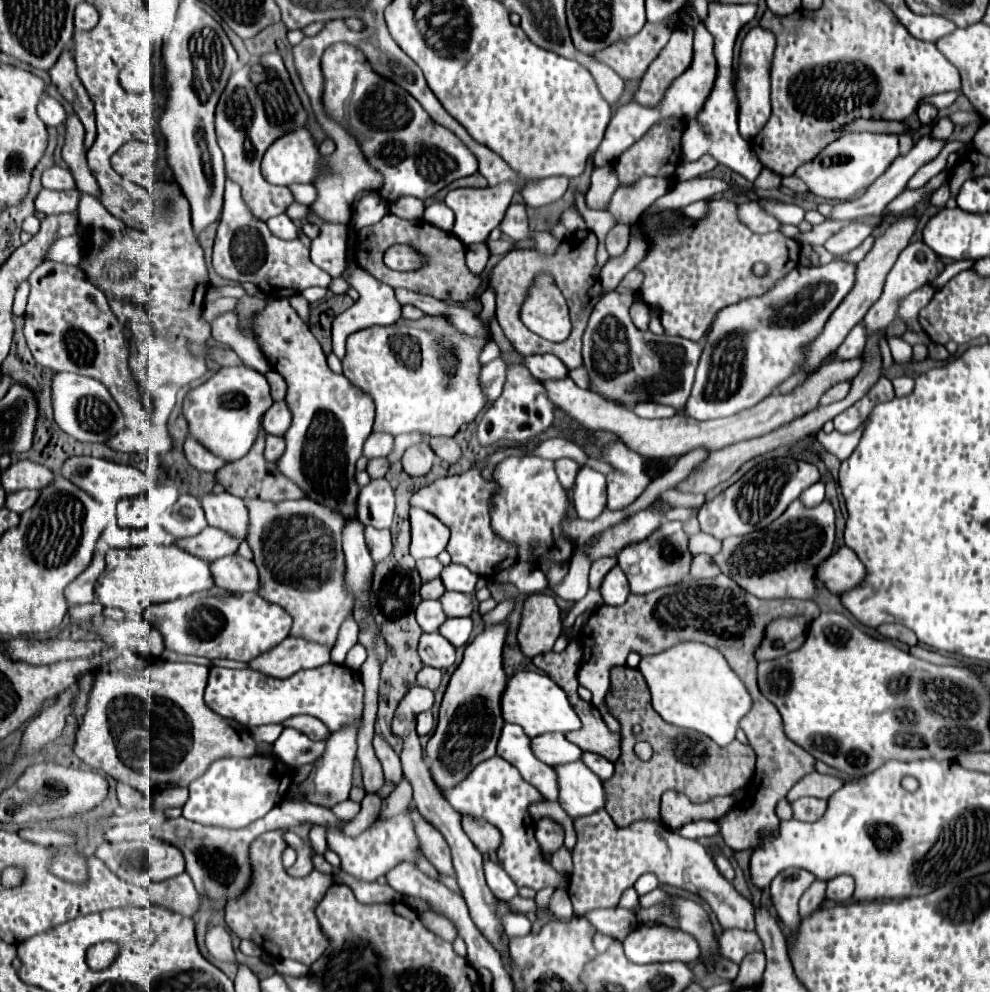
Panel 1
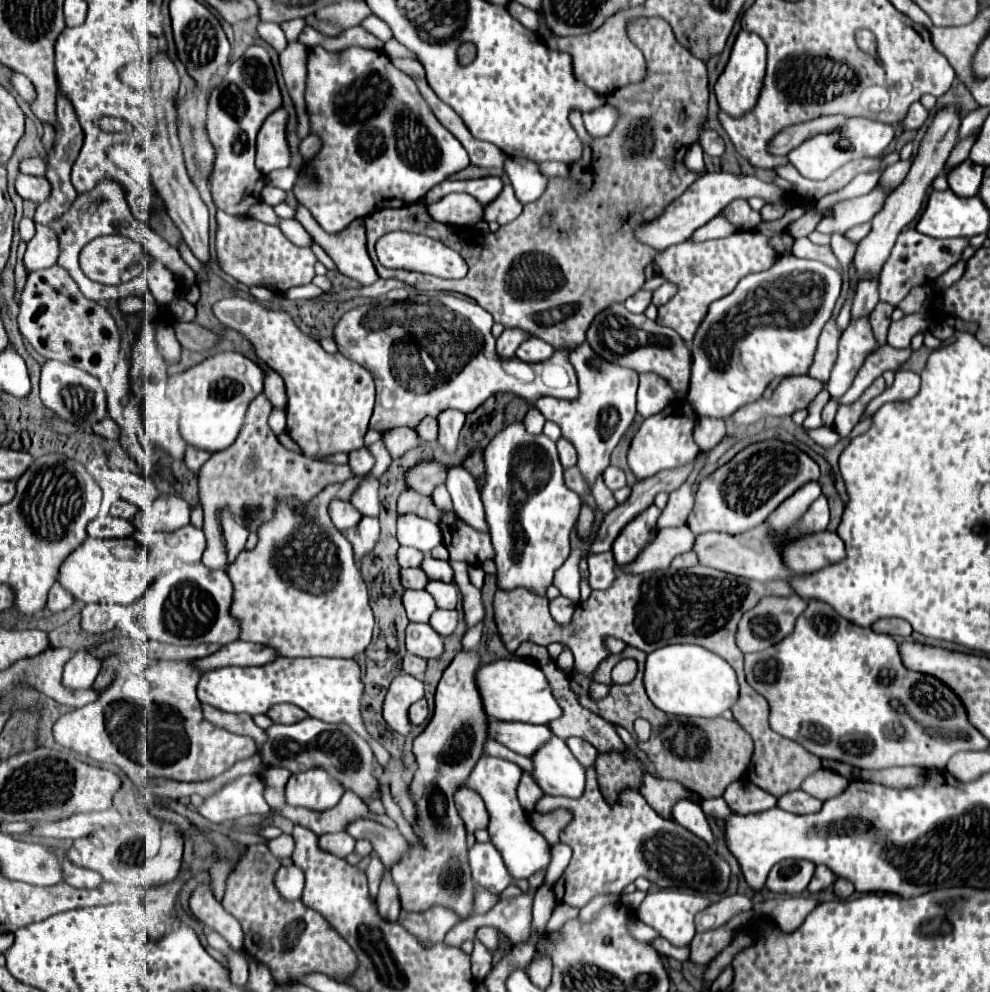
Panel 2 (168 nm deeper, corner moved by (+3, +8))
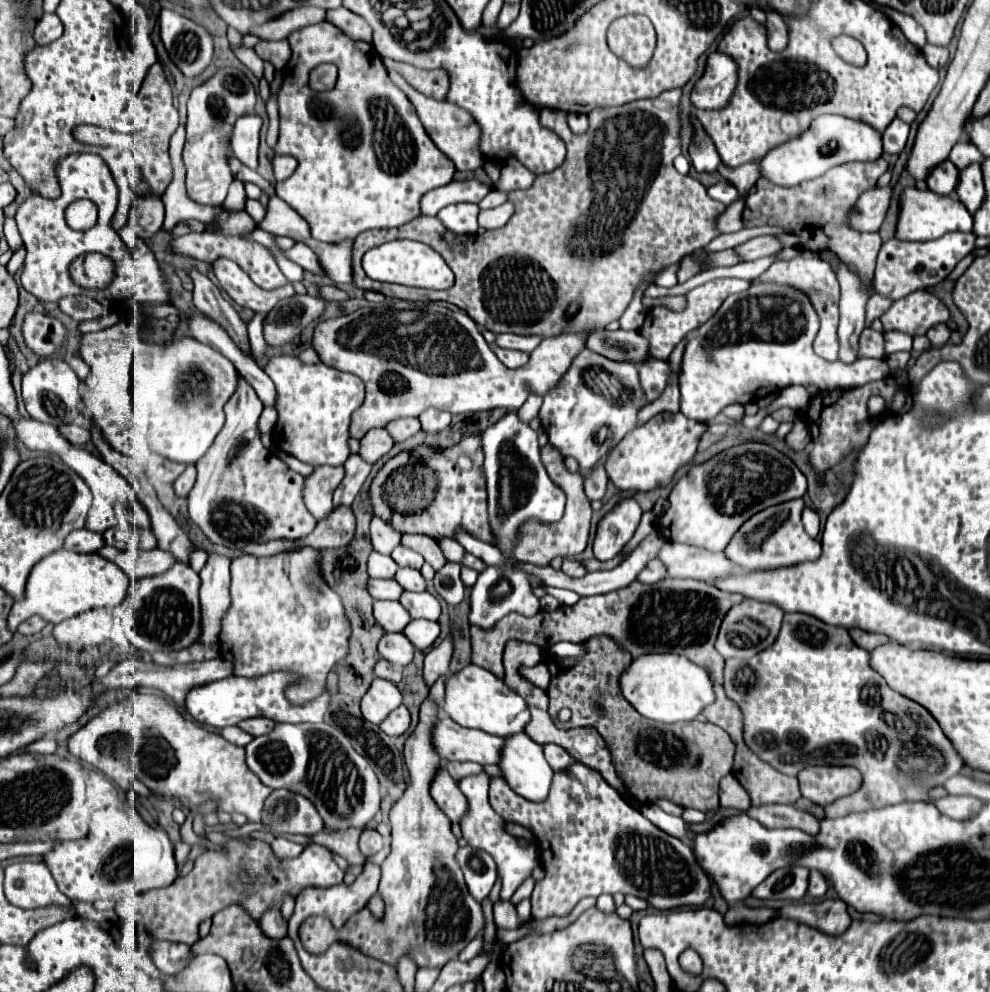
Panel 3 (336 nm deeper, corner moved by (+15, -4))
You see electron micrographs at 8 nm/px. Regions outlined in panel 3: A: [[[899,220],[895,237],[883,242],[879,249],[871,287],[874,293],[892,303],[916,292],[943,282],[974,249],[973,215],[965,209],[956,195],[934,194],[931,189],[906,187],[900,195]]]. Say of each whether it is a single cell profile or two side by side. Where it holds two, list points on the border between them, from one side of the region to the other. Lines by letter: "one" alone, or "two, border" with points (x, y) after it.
A: two, border (971, 232), (948, 232), (927, 241), (907, 241), (895, 237)

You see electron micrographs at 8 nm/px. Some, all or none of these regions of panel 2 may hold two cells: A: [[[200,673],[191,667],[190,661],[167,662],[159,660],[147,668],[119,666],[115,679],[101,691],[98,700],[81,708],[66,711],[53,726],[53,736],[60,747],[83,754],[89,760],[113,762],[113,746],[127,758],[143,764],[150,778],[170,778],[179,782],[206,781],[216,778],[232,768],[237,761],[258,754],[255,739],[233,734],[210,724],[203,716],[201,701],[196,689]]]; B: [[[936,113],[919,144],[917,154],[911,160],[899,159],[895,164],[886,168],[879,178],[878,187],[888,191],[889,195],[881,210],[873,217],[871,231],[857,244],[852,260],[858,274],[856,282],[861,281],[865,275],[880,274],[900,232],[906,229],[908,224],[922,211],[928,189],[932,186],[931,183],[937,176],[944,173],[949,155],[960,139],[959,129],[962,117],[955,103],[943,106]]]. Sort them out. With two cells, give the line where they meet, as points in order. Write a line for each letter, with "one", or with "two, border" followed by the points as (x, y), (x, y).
A: one
B: two, border (911, 160), (904, 179), (889, 194)

